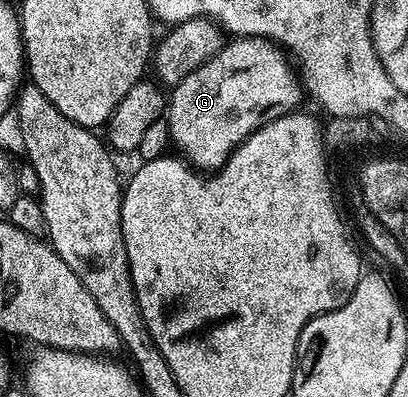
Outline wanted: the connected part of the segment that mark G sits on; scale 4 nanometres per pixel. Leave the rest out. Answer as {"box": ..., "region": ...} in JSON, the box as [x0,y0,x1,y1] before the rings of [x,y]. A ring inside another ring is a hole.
{"box":[165,37,305,173],"region":[[[262,37],[232,38],[224,42],[222,49],[209,57],[209,61],[193,69],[189,77],[170,88],[169,98],[165,103],[165,118],[174,150],[179,150],[180,152],[176,152],[192,168],[203,173],[214,173],[225,166],[228,157],[251,136],[252,131],[266,123],[272,123],[282,115],[292,114],[303,95],[305,99],[305,87],[284,48]]]}

